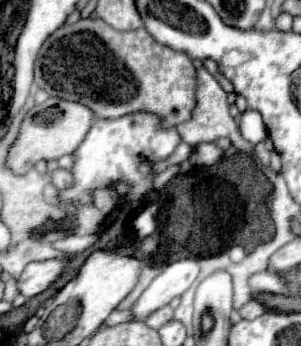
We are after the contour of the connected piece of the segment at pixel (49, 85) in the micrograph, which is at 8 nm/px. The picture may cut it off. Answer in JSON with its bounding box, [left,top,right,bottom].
[35,18,197,126]

